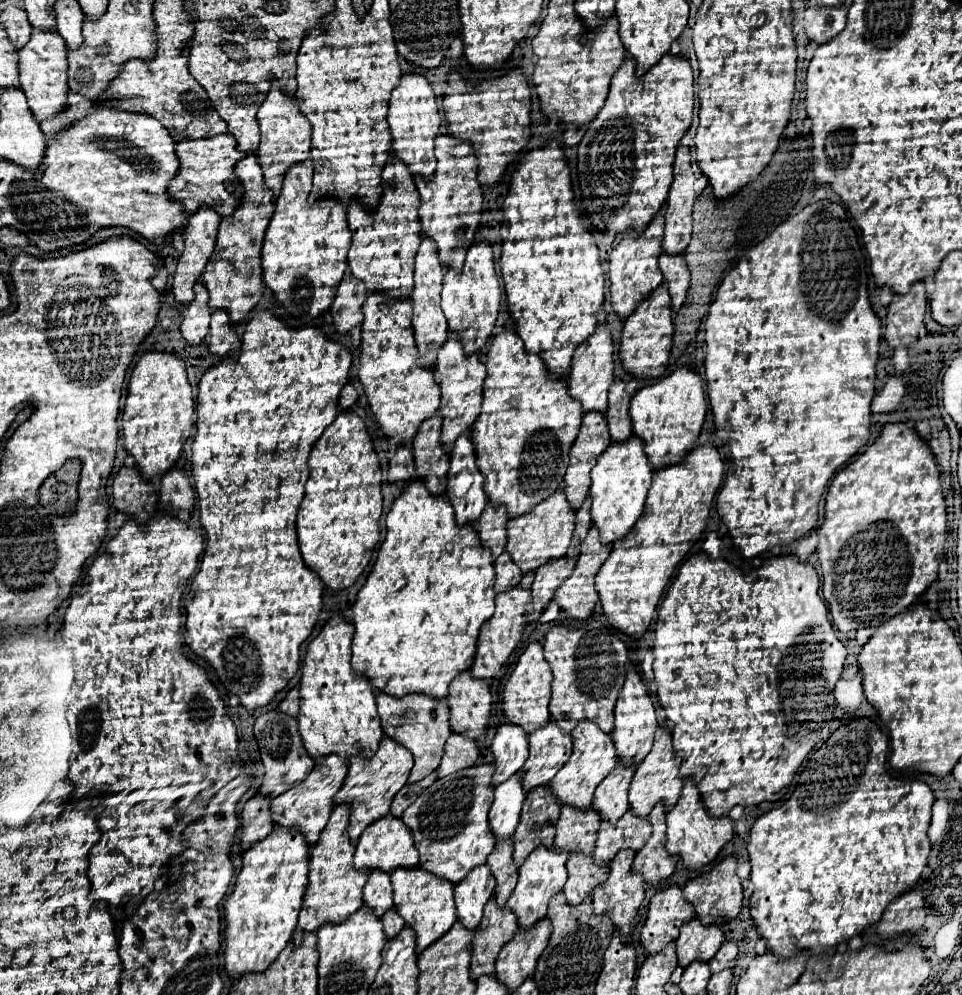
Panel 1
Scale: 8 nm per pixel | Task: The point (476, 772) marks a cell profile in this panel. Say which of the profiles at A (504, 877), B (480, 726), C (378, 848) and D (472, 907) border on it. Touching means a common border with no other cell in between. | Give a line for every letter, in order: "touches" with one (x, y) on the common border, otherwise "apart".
A: touches (490, 853)
B: apart
C: touches (412, 839)
D: touches (468, 873)

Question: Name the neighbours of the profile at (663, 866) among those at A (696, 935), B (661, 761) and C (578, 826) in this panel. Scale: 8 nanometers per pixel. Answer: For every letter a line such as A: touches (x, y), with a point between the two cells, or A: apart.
A: apart
B: touches (655, 806)
C: apart

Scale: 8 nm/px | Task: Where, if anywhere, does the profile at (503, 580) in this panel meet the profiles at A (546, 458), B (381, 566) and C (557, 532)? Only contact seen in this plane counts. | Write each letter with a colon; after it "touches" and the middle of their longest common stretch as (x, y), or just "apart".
A: apart
B: touches (494, 576)
C: touches (514, 562)

